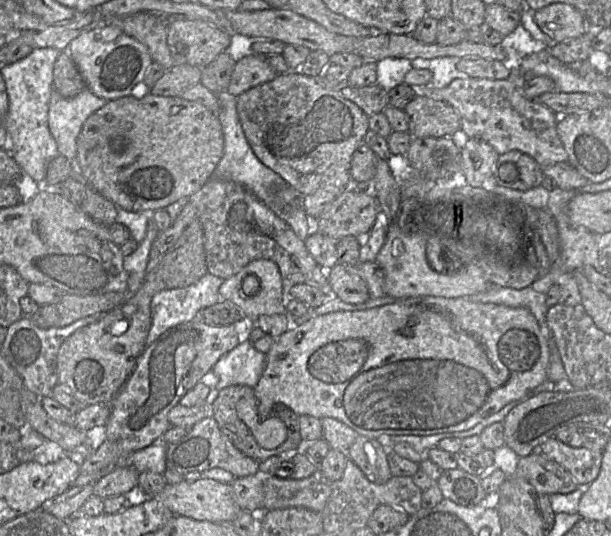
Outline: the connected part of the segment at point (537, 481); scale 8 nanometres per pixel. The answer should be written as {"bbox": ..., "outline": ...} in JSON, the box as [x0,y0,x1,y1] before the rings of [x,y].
{"bbox":[516,454,579,495],"outline":[[[544,454],[520,457],[516,474],[525,478],[539,495],[568,494],[579,487],[566,469]]]}

